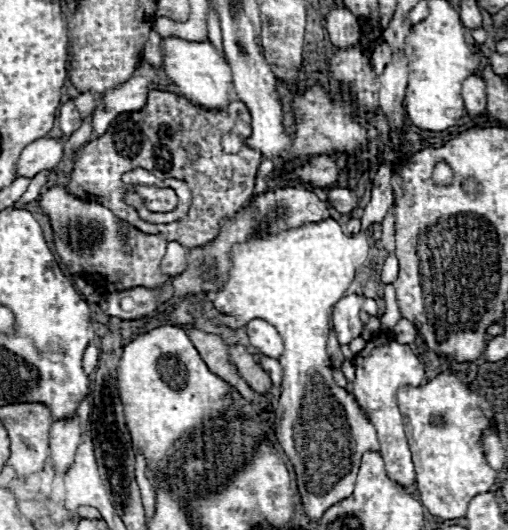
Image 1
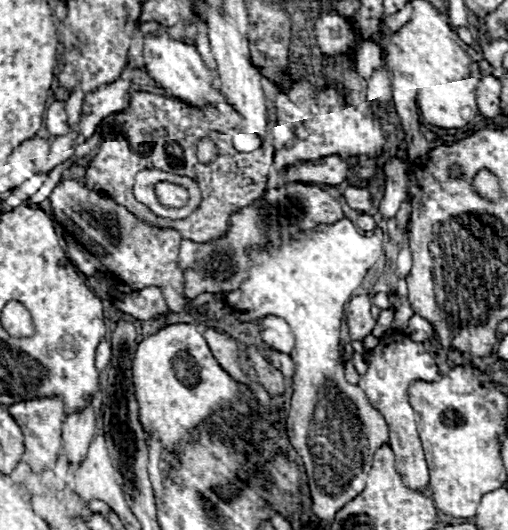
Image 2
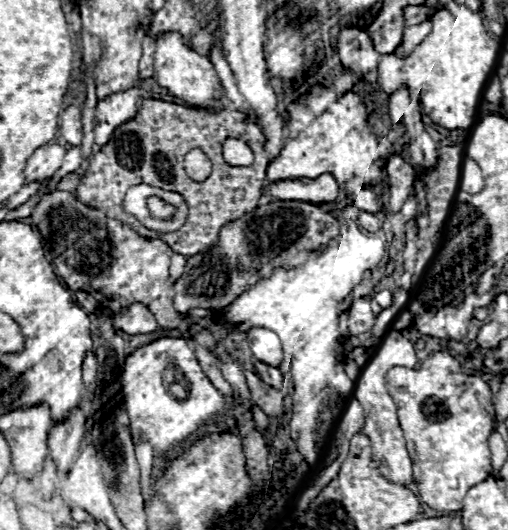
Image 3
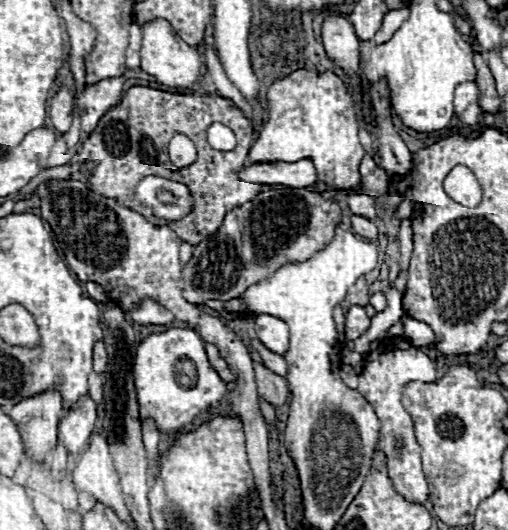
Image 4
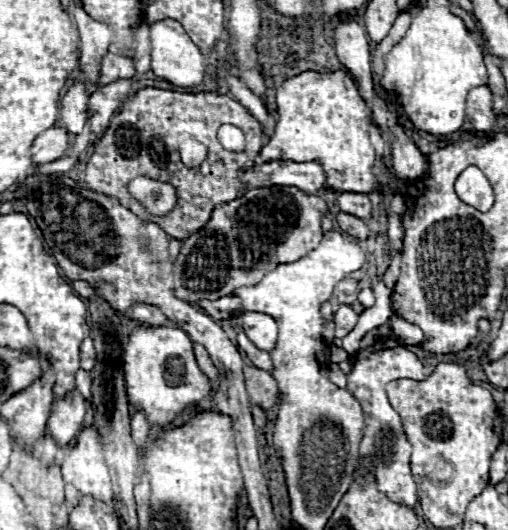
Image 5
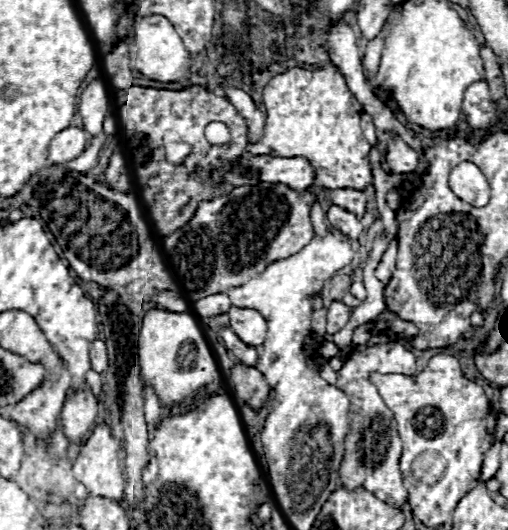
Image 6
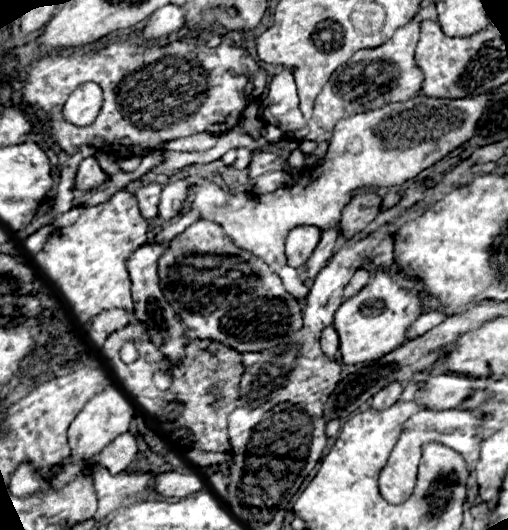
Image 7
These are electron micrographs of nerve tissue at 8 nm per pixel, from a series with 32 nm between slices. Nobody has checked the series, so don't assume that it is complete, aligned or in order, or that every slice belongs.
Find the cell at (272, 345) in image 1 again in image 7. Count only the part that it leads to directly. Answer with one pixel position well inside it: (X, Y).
(300, 242)

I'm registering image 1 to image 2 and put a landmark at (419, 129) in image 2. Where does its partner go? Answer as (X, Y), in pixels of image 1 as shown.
(406, 132)

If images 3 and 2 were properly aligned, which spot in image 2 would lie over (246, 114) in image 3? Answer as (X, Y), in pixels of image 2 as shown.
(229, 105)

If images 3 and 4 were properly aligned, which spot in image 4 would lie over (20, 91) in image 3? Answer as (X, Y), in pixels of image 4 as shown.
(9, 78)

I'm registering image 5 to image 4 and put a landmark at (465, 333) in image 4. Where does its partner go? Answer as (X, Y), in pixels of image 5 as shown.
(454, 331)

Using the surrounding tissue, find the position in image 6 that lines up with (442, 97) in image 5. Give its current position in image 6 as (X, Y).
(437, 91)

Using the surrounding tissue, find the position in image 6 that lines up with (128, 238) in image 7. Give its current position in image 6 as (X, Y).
(324, 170)

